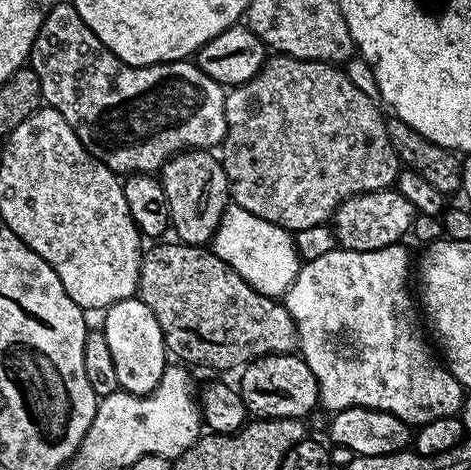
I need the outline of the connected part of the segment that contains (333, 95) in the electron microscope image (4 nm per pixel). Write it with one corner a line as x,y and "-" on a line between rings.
290,54
266,57
260,72
251,76
251,80
232,87
225,96
227,132
219,147
219,157
223,172
227,172
232,205
247,208
247,212
251,212
251,216
259,216
259,220
267,220
271,224
282,226
283,229
290,232
298,232
297,230
313,230
316,226
323,225
324,222
326,225
339,208
339,204
343,204
345,198
350,198
356,194
390,189
396,183
402,165
397,158
397,153
393,150
393,145
389,142
385,127
387,118
386,115
381,115
380,109
382,110
382,107
374,99
363,96
363,92
359,92
359,88
355,88
355,84
351,84
351,80
345,75
344,69
340,65
332,62
293,58

